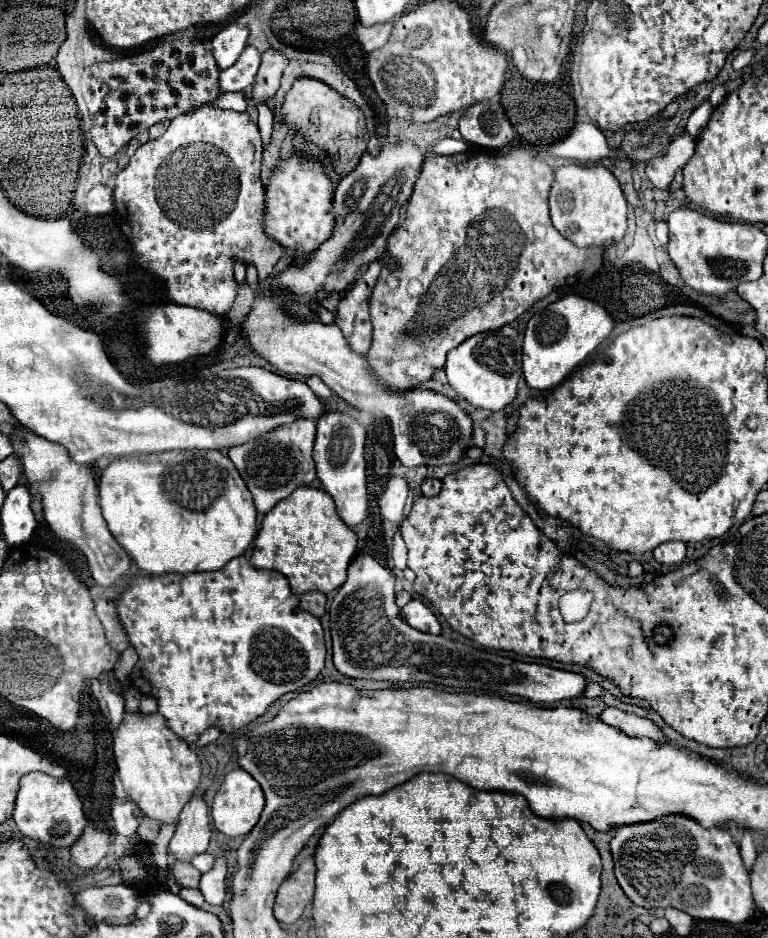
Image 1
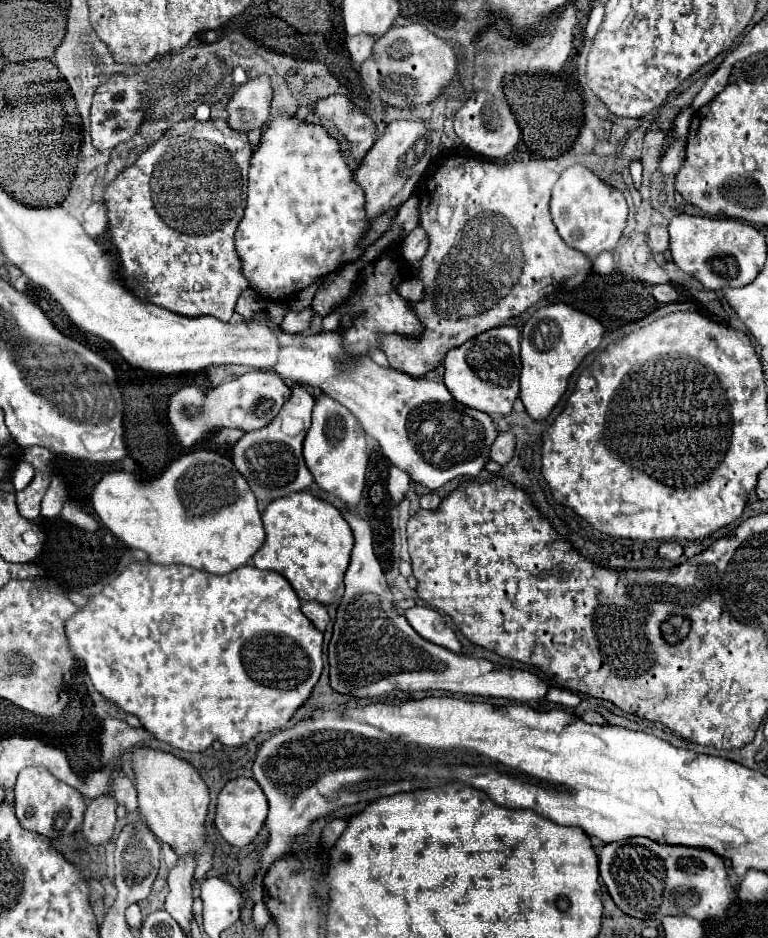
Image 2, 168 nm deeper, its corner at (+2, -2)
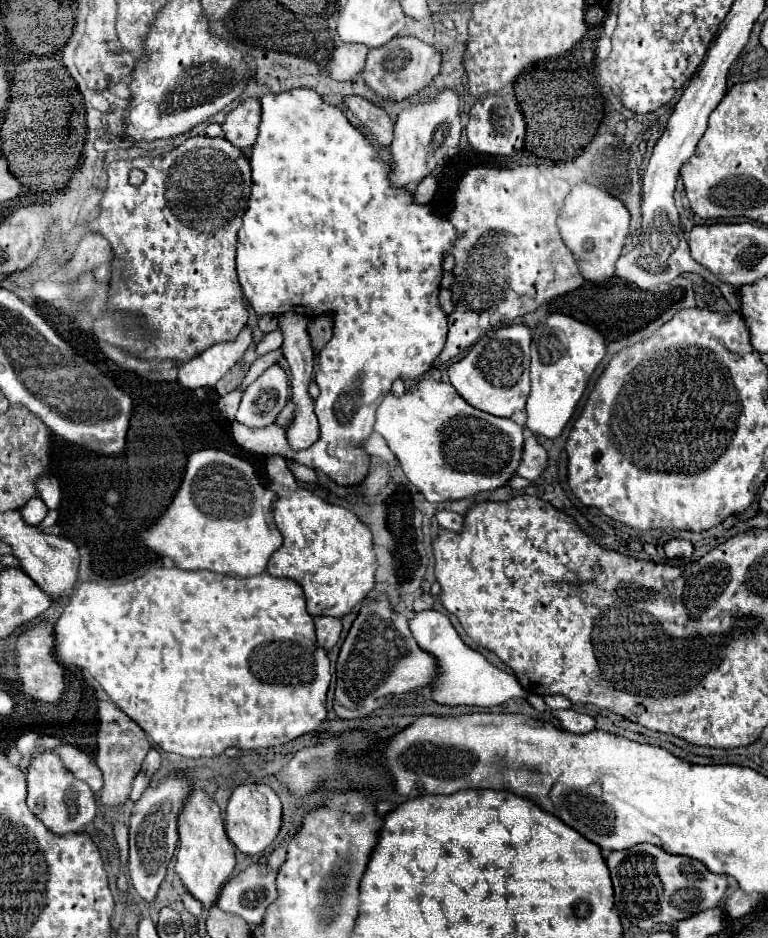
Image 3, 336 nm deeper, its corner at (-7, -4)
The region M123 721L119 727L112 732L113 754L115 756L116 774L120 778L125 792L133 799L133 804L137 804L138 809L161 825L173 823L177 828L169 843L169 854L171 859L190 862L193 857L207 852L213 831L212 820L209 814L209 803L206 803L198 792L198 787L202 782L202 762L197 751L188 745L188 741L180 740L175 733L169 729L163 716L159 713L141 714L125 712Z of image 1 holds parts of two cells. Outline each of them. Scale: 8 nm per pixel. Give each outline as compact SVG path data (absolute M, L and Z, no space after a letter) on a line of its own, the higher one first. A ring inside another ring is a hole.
M125 712L123 721L112 732L116 774L125 792L138 809L161 825L178 825L181 810L188 804L202 782L202 762L197 751L169 729L159 713Z
M197 793L181 810L176 826L168 846L171 859L187 863L193 857L207 852L213 831L212 820L209 803Z

